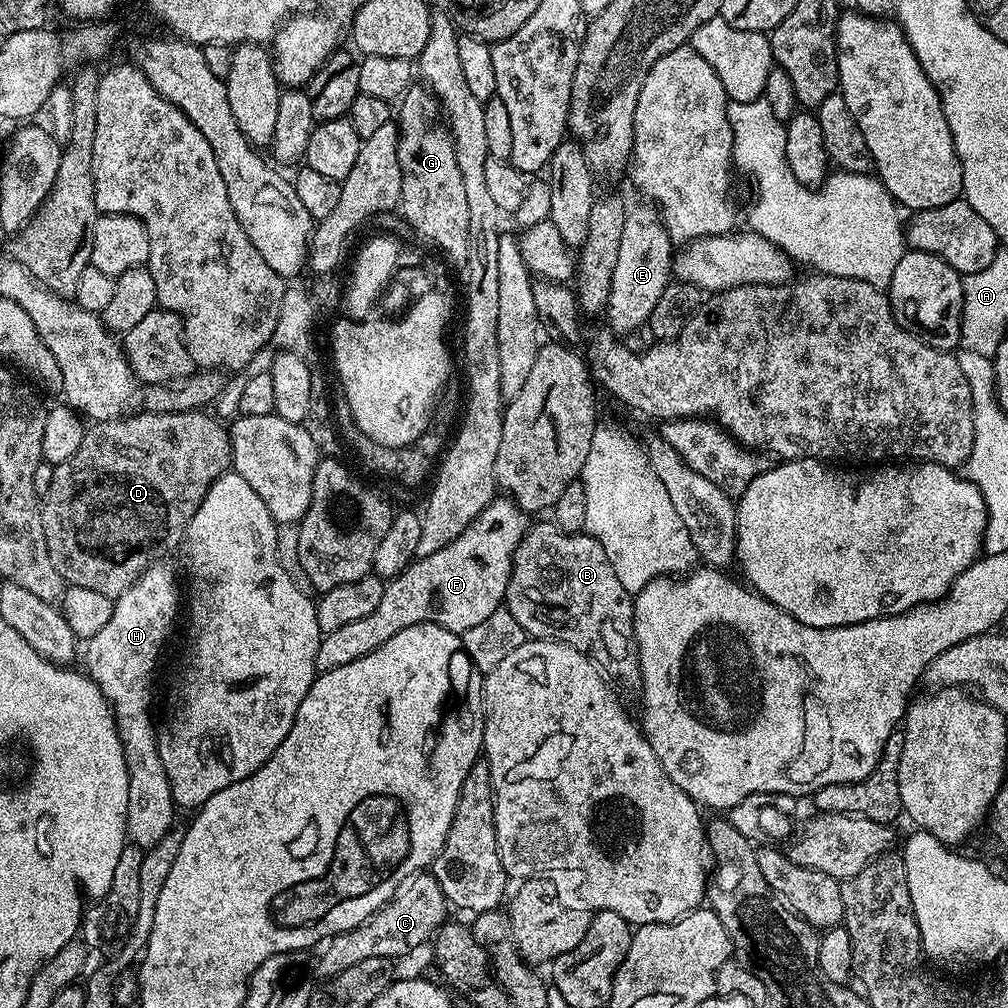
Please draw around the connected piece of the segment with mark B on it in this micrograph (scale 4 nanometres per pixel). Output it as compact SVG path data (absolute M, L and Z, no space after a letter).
M533 523L522 542L518 542L504 604L529 637L568 644L589 656L609 677L617 676L624 684L639 685L640 651L634 634L633 593L618 582L618 574L614 574L614 566L610 566L606 550L602 550L593 536L584 532L564 532L556 523L547 523Z

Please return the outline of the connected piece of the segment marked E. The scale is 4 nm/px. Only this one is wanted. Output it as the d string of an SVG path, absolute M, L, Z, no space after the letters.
M640 202L637 208L629 207L626 226L622 226L622 243L618 246L618 262L614 265L606 309L607 327L616 334L643 329L650 314L654 314L654 306L658 306L658 298L662 298L662 290L666 290L673 272L674 241L668 237L659 212L648 202Z

